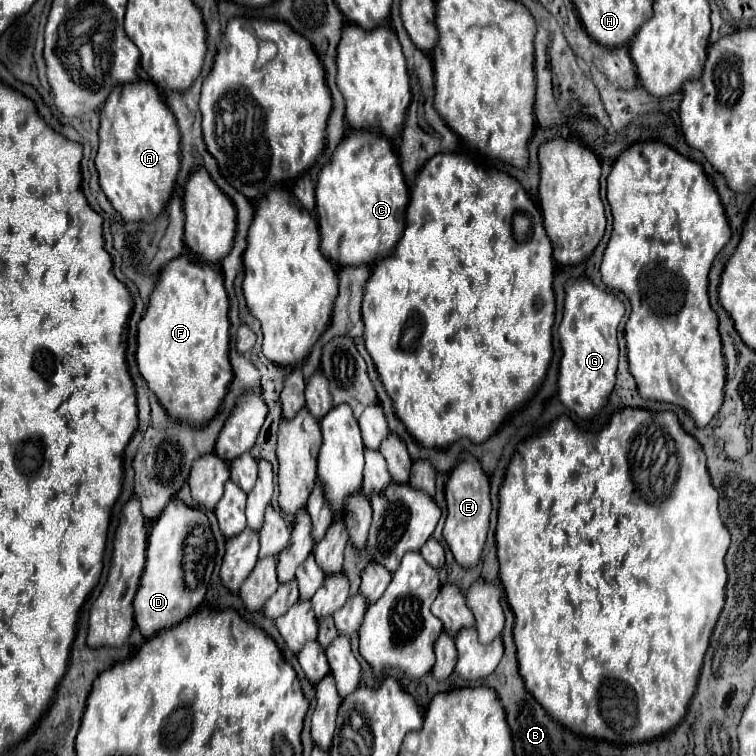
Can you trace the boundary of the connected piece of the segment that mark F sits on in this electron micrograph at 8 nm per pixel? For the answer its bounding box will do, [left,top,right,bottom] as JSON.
[136,252,234,424]

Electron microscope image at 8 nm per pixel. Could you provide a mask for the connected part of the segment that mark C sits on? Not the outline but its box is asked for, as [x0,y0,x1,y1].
[316,128,408,266]

